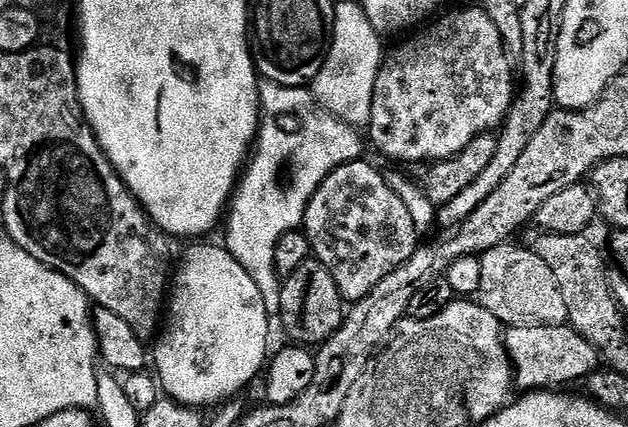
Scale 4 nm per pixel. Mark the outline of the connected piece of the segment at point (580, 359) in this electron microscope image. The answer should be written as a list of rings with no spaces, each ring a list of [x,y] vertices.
[[[568,323],[518,328],[509,326],[504,329],[503,335],[509,361],[513,363],[516,387],[525,392],[557,390],[576,380],[584,381],[592,372],[598,371],[599,357],[595,346]]]

